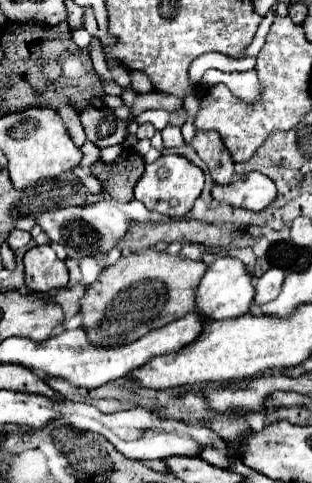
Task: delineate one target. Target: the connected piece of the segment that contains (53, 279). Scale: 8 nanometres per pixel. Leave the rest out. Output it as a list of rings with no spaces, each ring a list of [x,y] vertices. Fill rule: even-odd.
[[[50,244],[32,246],[24,254],[26,286],[32,292],[46,294],[52,288],[64,288],[68,284],[68,270],[64,260],[56,256]]]

